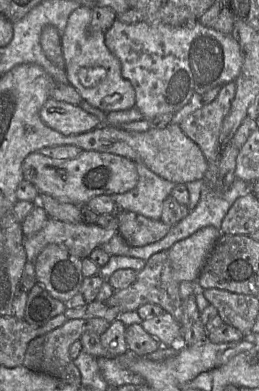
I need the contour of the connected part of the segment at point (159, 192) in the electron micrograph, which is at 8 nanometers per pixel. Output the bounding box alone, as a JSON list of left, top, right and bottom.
[112,163,174,220]

